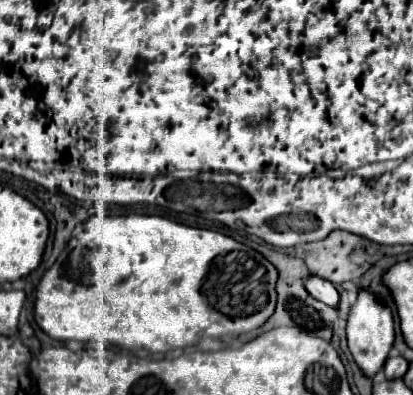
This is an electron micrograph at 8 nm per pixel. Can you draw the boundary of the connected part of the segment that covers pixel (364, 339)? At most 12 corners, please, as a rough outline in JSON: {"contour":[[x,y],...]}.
{"contour":[[361,292],[347,320],[355,364],[379,374],[395,340],[391,310]]}

